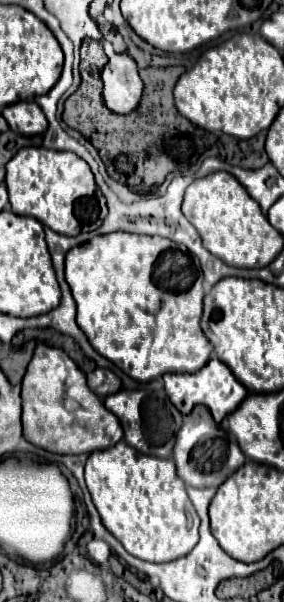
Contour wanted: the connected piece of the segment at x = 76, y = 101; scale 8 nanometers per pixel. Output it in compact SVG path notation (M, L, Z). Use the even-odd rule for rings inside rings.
M84 41L80 47L80 75L82 83L64 103L62 119L70 129L80 131L100 153L108 175L130 187L132 191L150 191L164 183L166 175L192 159L190 149L196 149L204 141L204 151L216 143L216 135L206 133L192 125L188 119L184 119L172 99L172 87L176 85L178 77L184 73L184 67L146 67L142 69L144 75L144 95L142 103L138 105L134 115L118 117L110 113L102 105L102 79L100 69L106 65L106 53L102 47L102 41ZM204 137L204 139L200 139Z

